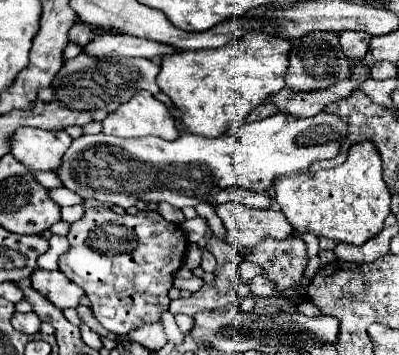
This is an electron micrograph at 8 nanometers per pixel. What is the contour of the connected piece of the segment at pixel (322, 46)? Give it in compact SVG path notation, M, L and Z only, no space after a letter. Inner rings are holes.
M313 32L313 36L303 36L301 40L291 40L293 48L289 54L289 72L285 76L287 88L291 92L313 92L325 90L339 80L347 80L351 74L345 54L341 52L337 32Z

